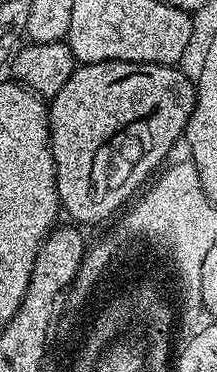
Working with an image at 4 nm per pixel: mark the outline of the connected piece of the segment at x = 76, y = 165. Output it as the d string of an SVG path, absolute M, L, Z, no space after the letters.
M112 59L102 63L82 63L67 77L67 85L59 89L59 93L53 96L48 104L49 109L49 148L55 161L55 173L57 174L57 192L61 198L61 205L64 214L70 215L72 222L77 225L86 225L89 223L104 223L112 220L117 210L126 206L125 198L128 197L129 191L121 187L133 175L133 170L141 163L144 155L149 155L154 151L157 155L165 155L177 142L182 142L186 127L189 126L189 118L193 112L193 107L197 103L197 88L192 78L181 72L182 68L177 65L166 65L163 63L128 63Z

